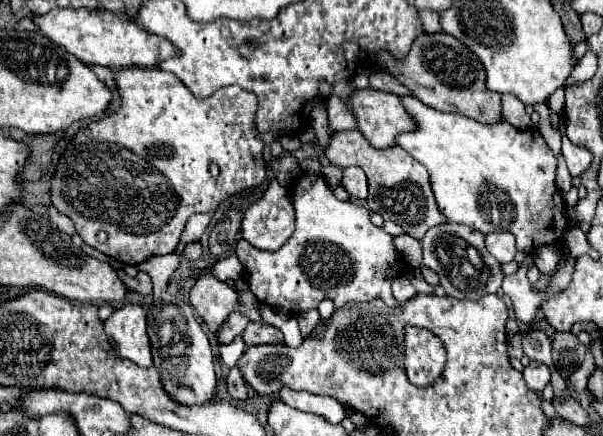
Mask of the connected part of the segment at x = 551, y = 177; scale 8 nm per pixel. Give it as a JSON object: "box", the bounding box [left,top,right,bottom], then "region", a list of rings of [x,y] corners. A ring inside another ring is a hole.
{"box":[397,97,569,253],"region":[[[403,97],[405,109],[417,119],[417,131],[397,137],[397,145],[409,151],[419,163],[423,163],[431,175],[431,187],[447,221],[469,225],[471,229],[489,235],[493,231],[511,231],[517,237],[517,249],[533,253],[543,245],[563,245],[563,231],[569,229],[569,217],[565,201],[557,189],[557,157],[547,147],[537,129],[519,131],[511,123],[479,123],[459,113],[443,113],[423,105],[417,97]]]}

